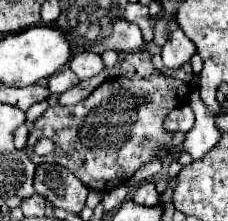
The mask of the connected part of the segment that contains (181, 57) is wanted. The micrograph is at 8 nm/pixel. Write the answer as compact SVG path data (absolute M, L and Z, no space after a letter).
M170 22L170 38L162 46L164 66L168 66L172 70L178 70L184 64L188 64L194 54L196 54L194 42L190 38L186 38L186 34L178 28L178 24Z

